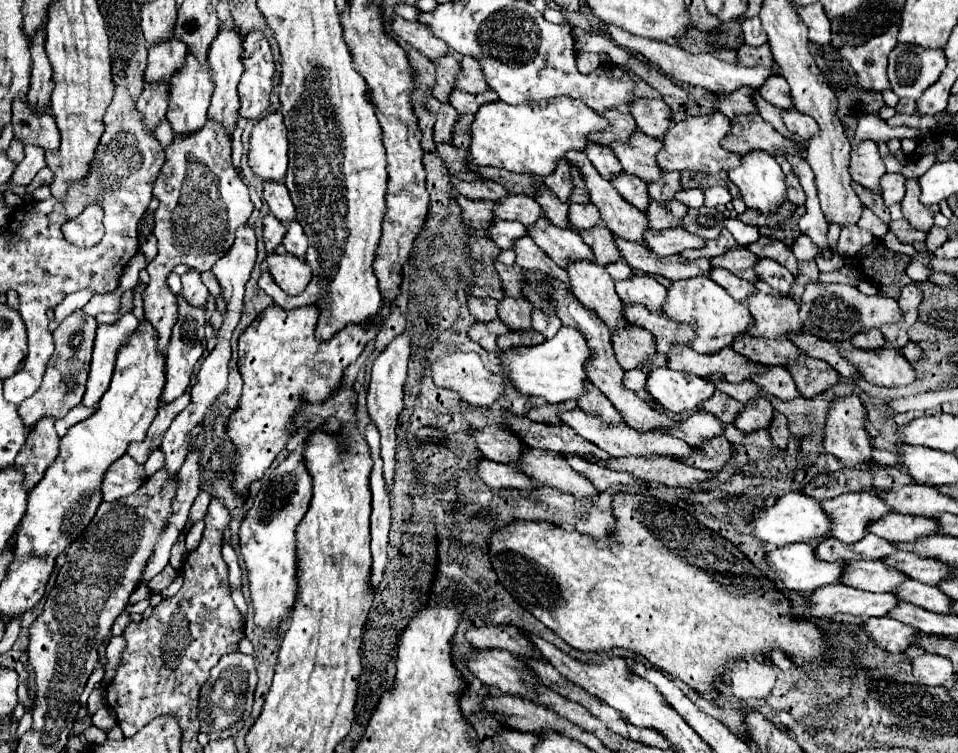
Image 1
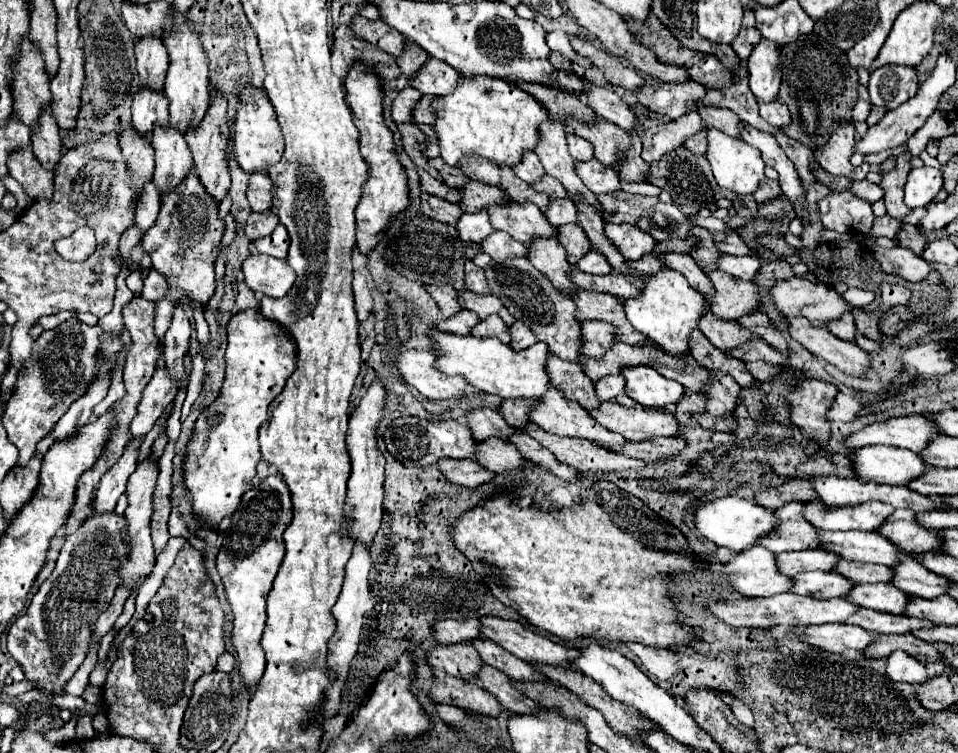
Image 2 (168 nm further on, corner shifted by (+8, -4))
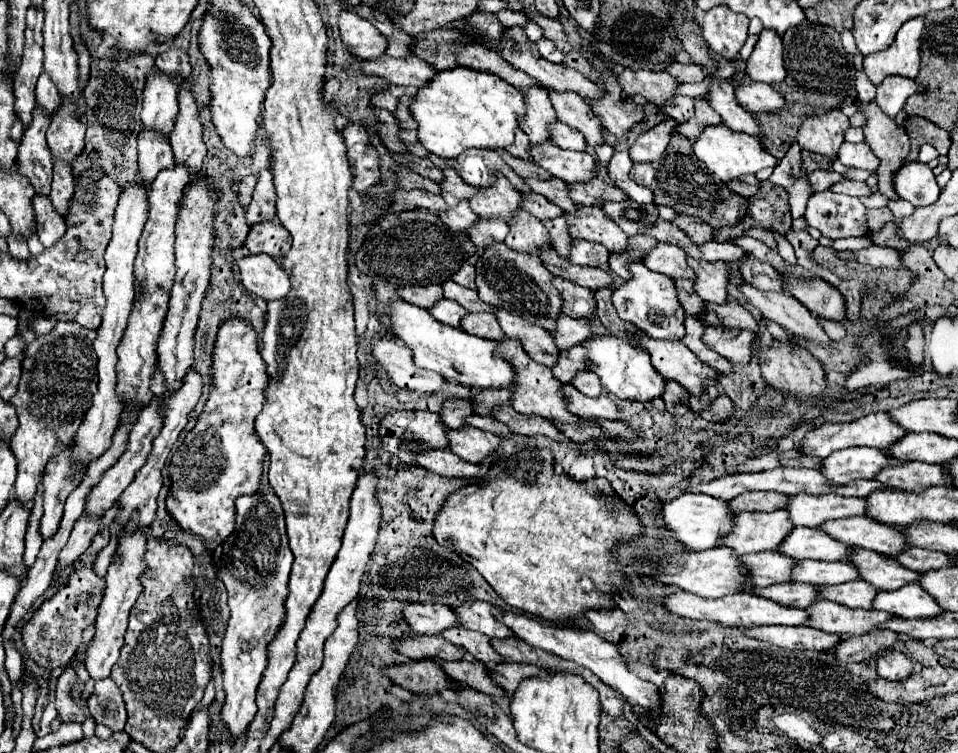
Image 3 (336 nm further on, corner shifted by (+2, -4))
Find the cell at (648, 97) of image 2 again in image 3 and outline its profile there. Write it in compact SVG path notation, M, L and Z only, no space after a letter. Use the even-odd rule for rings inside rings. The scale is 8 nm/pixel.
M629 68L619 72L617 82L627 96L639 94L657 106L661 106L667 98L671 98L675 94L675 88L679 86L679 82L673 80L667 72L629 70Z

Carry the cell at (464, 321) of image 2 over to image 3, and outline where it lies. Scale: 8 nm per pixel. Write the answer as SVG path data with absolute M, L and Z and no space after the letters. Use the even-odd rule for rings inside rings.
M445 298L437 300L437 302L435 302L433 306L429 306L427 310L429 310L431 316L437 318L441 324L447 324L447 326L453 326L453 328L457 328L459 322L461 322L461 318L467 314L467 310L465 310L463 306L459 306L459 304L453 302L453 300L445 300Z

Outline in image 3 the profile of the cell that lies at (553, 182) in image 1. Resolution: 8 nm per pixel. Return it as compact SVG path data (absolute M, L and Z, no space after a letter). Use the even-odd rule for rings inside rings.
M517 128L517 132L515 132L515 140L513 140L513 144L507 148L507 152L513 154L513 156L517 156L517 158L529 160L531 156L529 156L527 150L529 150L529 138L525 136L525 132L523 132L521 128Z

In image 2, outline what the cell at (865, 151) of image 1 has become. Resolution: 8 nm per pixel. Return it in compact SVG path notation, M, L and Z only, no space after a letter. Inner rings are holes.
M853 122L839 126L829 142L825 146L819 148L819 152L815 152L815 158L819 160L819 164L833 176L847 176L851 178L855 166L851 164L851 156L853 156L853 146L855 146L855 126Z

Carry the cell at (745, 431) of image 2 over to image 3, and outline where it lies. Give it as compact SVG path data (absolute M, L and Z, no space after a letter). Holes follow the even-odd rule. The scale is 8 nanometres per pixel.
M721 392L717 398L711 400L709 408L699 412L699 416L711 422L723 422L727 416L731 416L731 412L733 412L733 402L725 396L725 392Z

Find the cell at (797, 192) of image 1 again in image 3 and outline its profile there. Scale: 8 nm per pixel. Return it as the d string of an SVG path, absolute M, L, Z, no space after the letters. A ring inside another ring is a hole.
M743 176L741 180L729 182L729 188L733 188L733 192L737 192L743 198L751 198L759 192L759 180L755 176Z

